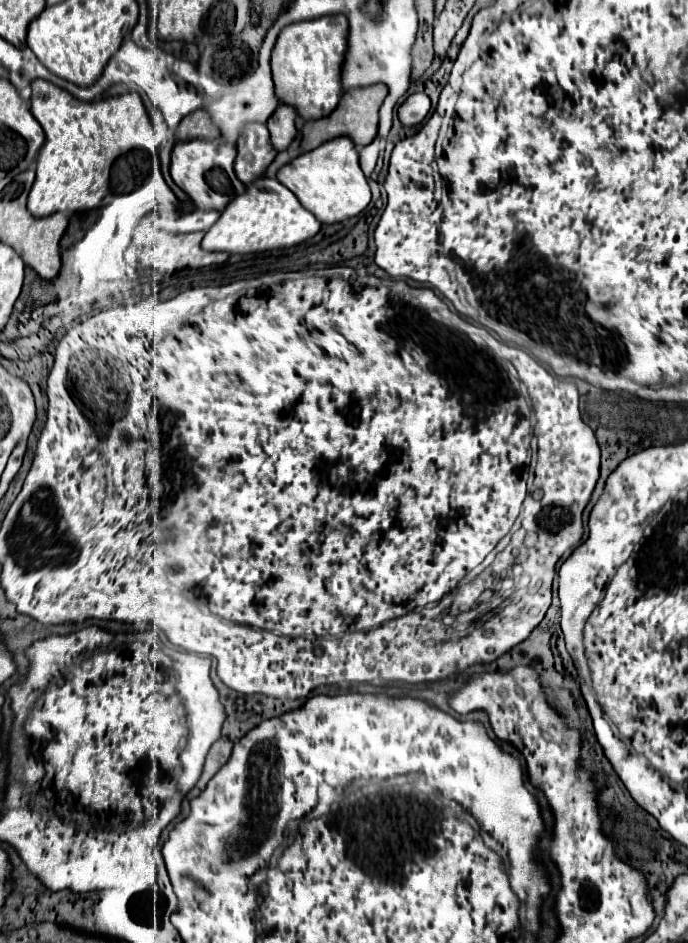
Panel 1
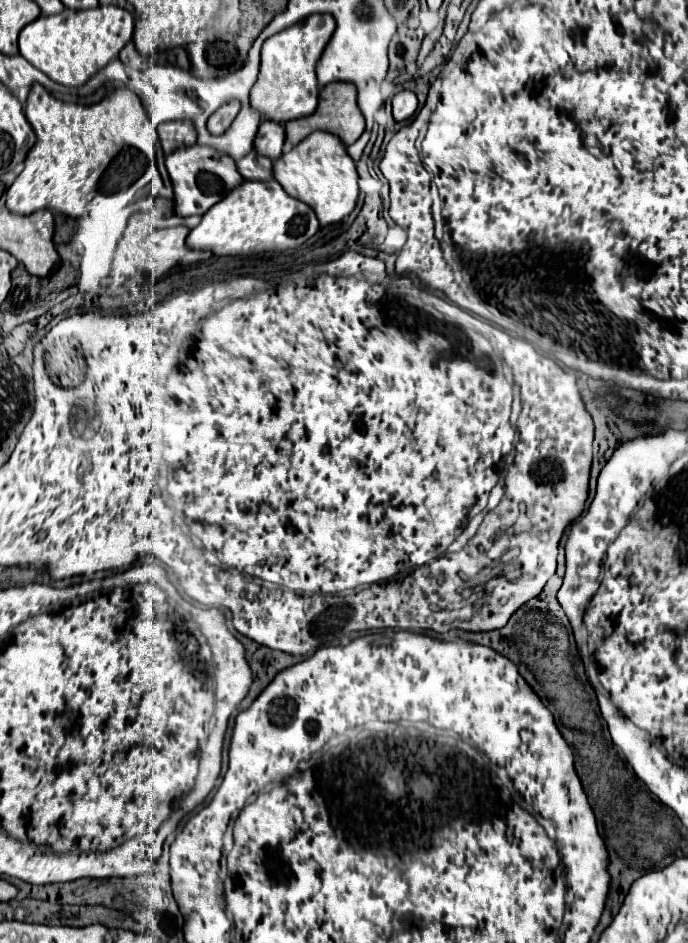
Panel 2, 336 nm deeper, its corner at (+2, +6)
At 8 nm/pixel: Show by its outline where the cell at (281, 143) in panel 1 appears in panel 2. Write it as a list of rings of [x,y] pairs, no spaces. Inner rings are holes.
[[[263,120],[255,138],[255,152],[261,152],[261,156],[277,160],[283,154],[283,144],[285,144],[283,126],[273,120]]]

